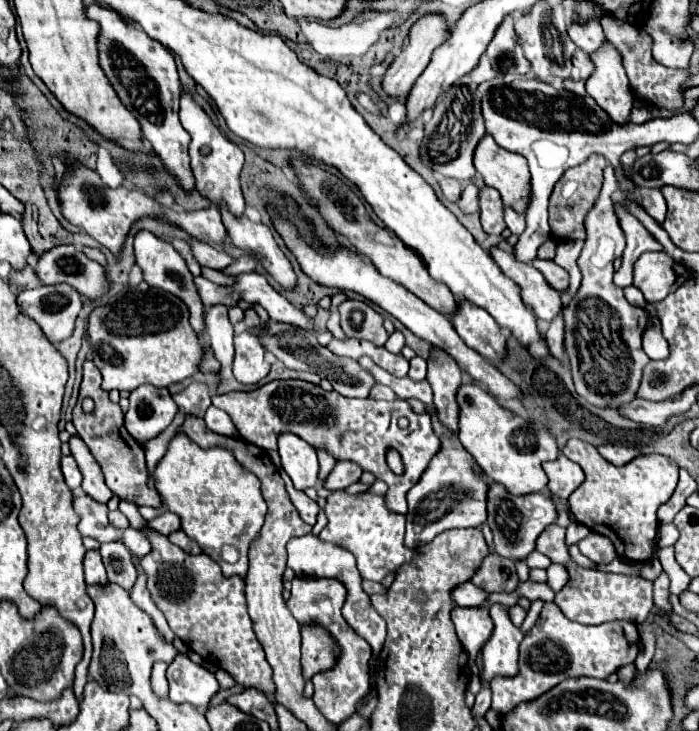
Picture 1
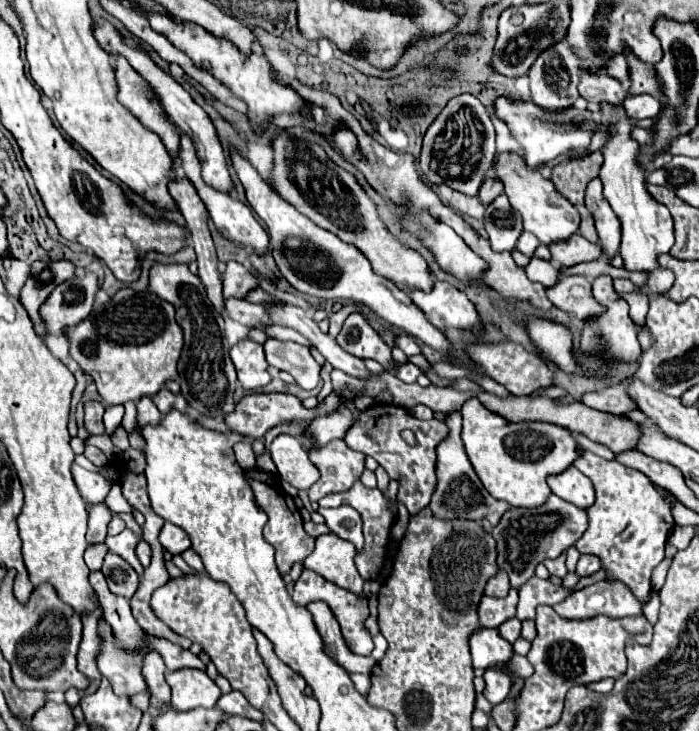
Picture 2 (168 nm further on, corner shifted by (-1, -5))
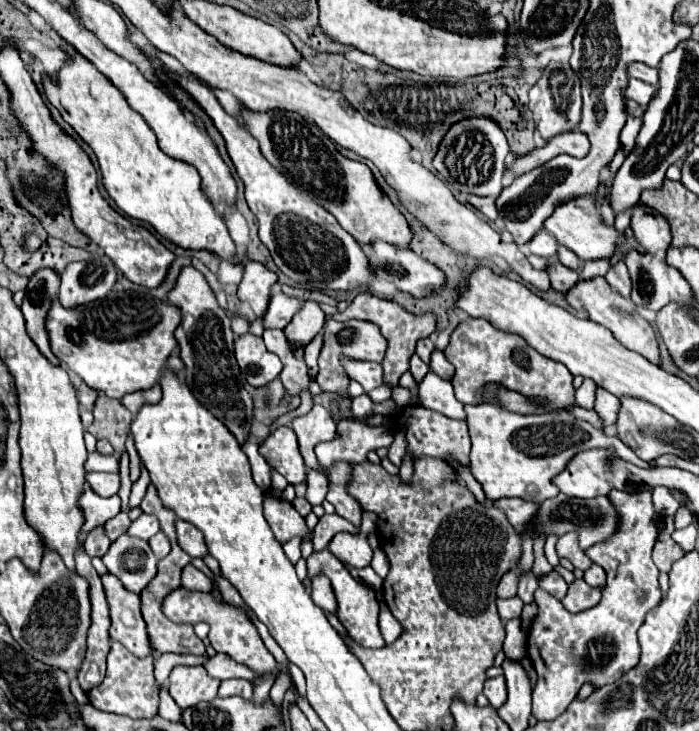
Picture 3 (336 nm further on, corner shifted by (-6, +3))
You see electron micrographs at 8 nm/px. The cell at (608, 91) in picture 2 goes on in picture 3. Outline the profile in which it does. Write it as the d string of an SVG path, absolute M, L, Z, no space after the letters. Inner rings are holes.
M630 78L630 84L626 86L626 98L638 102L642 108L648 106L650 98L654 96L654 92L656 92L656 86L646 84L642 80L636 80L636 78Z

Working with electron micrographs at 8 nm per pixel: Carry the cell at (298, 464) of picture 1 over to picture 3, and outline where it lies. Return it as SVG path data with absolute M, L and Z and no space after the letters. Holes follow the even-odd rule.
M280 426L274 430L262 444L260 454L268 460L268 464L278 470L290 484L300 484L306 480L308 468L298 450L298 440L290 426Z

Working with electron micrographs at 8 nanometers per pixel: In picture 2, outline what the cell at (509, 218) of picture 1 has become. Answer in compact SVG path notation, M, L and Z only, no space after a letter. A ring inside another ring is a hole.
M523 232L515 248L517 248L521 254L525 254L527 258L533 258L533 254L535 254L537 246L539 246L539 240L537 240L531 232Z

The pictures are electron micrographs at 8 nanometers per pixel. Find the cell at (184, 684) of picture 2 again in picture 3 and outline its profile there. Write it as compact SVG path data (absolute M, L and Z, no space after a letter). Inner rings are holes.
M176 666L170 672L170 696L180 708L190 708L198 702L216 698L220 680L208 676L204 666Z

